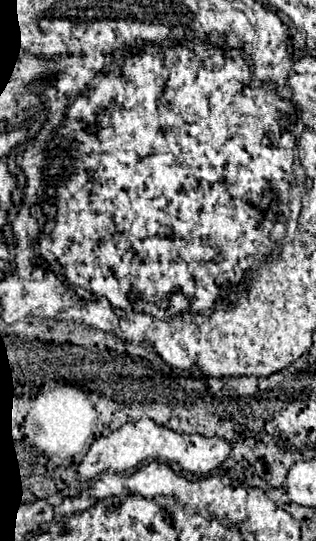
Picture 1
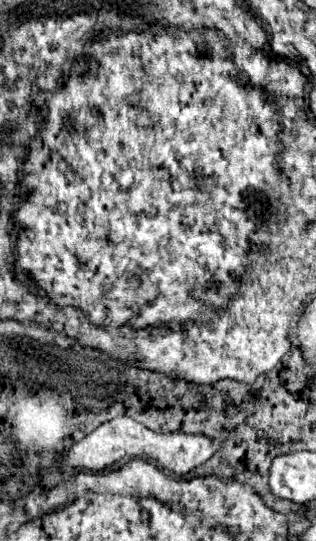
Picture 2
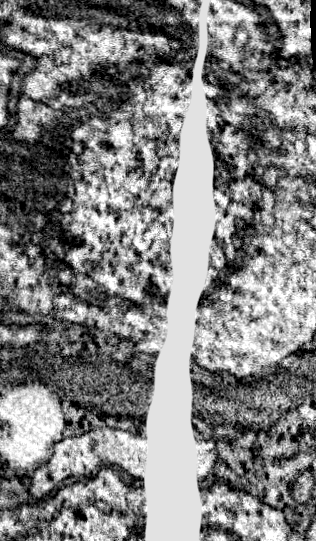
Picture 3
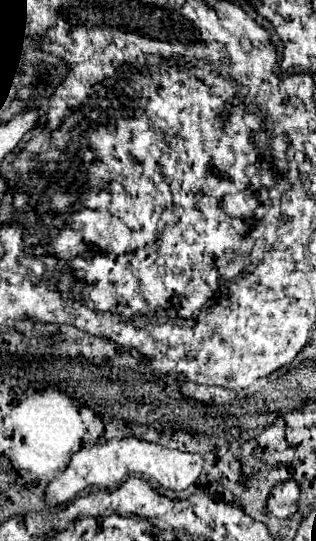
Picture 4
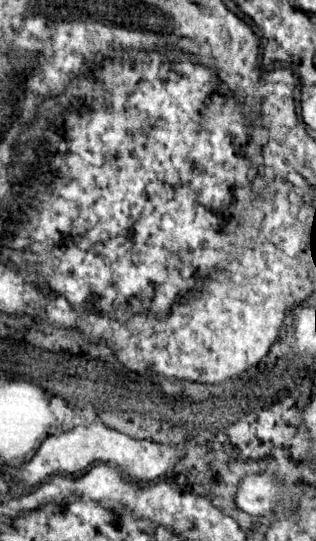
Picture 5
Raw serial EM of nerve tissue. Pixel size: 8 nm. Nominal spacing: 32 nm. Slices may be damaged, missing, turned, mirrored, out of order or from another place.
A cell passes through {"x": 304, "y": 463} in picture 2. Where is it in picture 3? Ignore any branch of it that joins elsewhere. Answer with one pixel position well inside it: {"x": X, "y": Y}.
{"x": 302, "y": 491}

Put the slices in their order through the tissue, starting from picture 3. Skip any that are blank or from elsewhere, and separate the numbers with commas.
3, 4, 5, 1, 2

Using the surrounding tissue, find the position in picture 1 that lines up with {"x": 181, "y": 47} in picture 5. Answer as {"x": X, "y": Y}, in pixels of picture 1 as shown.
{"x": 210, "y": 41}

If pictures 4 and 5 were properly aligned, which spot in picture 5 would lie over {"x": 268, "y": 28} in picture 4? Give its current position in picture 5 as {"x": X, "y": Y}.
{"x": 249, "y": 24}

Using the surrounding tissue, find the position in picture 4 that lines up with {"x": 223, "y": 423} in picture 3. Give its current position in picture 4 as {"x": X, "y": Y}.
{"x": 209, "y": 436}

